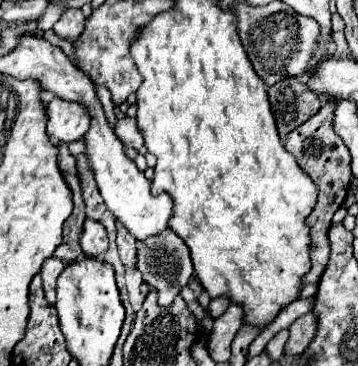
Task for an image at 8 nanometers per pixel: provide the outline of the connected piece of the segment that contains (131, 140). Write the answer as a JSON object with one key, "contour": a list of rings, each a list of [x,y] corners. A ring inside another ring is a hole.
{"contour":[[[131,117],[119,119],[115,123],[115,135],[123,141],[125,147],[133,147],[133,149],[141,149],[143,147],[143,139],[141,139],[141,133],[137,129],[137,121],[131,119]]]}

